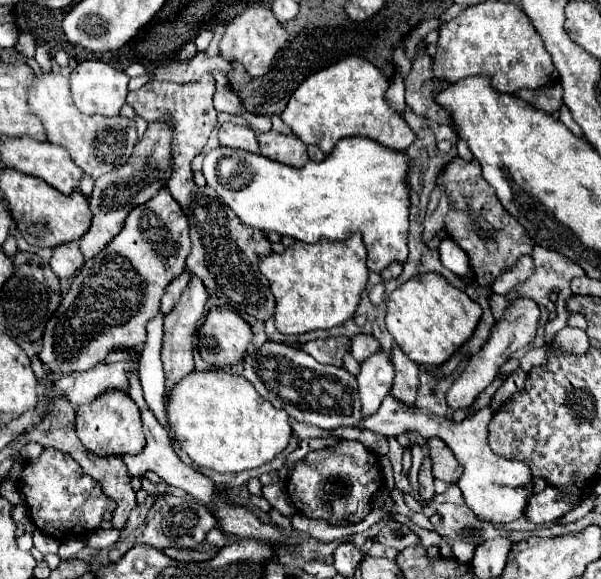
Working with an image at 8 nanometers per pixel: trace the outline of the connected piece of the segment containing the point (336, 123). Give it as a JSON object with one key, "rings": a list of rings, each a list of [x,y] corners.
{"rings":[[[344,57],[330,67],[312,73],[290,97],[284,113],[280,115],[294,133],[306,143],[320,147],[326,155],[342,137],[368,137],[394,151],[406,151],[416,135],[408,123],[396,115],[384,101],[388,79],[364,57]]]}

